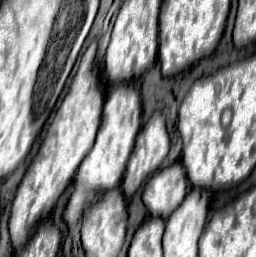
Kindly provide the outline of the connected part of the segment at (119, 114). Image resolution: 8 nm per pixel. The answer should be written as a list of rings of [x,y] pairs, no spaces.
[[[118,84],[118,88],[110,88],[106,92],[102,122],[98,128],[96,142],[94,142],[92,150],[84,156],[84,160],[76,172],[76,190],[70,196],[70,202],[64,212],[64,220],[72,228],[78,228],[78,220],[80,220],[84,208],[88,206],[88,200],[92,200],[96,192],[106,192],[122,180],[128,156],[134,146],[134,138],[140,130],[140,124],[142,124],[142,104],[140,104],[140,92],[138,92],[136,84]]]

